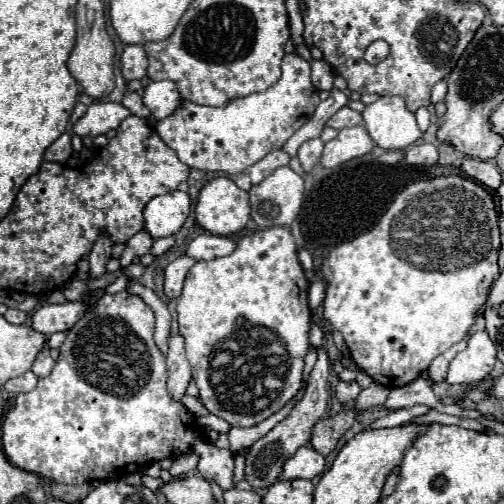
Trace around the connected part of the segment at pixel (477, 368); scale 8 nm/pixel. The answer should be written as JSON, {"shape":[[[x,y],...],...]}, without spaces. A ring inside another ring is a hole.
{"shape":[[[478,331],[470,337],[468,347],[452,359],[446,383],[450,385],[478,383],[492,373],[494,363],[496,363],[494,343],[488,339],[486,331]]]}

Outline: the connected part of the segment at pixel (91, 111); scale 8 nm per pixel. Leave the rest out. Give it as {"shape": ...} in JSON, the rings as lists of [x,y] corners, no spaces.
{"shape":[[[98,101],[88,107],[84,117],[72,125],[72,133],[80,139],[84,137],[96,137],[102,133],[108,133],[110,129],[116,129],[122,119],[126,119],[130,111],[120,103],[106,103]]]}

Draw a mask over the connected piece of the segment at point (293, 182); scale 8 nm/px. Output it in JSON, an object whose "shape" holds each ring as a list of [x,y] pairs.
{"shape":[[[278,167],[262,183],[252,185],[250,215],[258,227],[276,227],[292,223],[304,201],[304,179],[290,167]]]}

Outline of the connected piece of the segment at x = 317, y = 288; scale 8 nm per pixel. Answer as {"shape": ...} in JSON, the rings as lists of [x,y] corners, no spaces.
{"shape":[[[318,279],[318,281],[314,281],[310,285],[310,293],[308,293],[308,305],[310,307],[318,307],[322,303],[322,299],[324,299],[324,285],[326,285],[326,281],[322,281],[322,279]]]}

